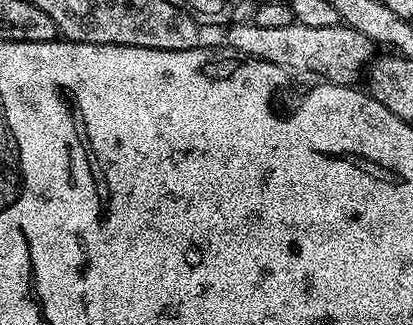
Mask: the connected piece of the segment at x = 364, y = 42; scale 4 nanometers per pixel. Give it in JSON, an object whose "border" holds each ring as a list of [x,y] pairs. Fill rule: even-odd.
{"border":[[[253,21],[229,25],[227,30],[229,51],[250,58],[261,58],[292,72],[313,70],[317,79],[334,82],[338,86],[353,85],[357,81],[355,78],[365,73],[374,57],[371,39],[343,24],[330,28],[306,28],[299,24],[286,28],[262,28]]]}

